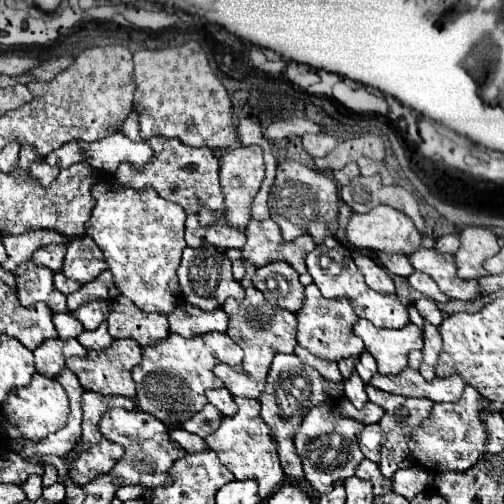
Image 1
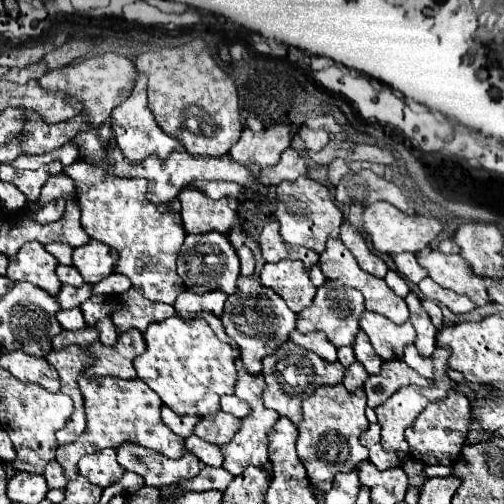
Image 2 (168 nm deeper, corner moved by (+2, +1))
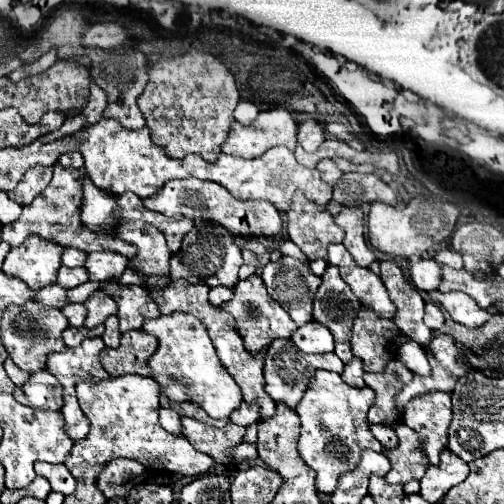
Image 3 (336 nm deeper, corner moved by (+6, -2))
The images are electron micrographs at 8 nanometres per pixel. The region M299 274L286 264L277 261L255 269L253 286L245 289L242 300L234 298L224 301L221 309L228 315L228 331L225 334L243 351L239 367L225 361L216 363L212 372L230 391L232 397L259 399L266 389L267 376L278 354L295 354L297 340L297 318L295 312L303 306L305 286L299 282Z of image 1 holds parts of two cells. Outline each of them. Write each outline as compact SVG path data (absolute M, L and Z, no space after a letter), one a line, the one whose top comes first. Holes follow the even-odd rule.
M277 261L255 269L252 282L273 309L295 313L303 306L305 292L305 286L299 282L298 276L286 262Z
M253 286L245 289L244 299L227 299L221 309L229 318L228 331L225 334L242 349L243 360L239 367L228 365L225 361L216 363L212 372L221 380L226 390L230 391L232 397L259 399L266 389L273 358L281 353L295 354L295 349L299 347L296 315L284 309L273 309L262 292Z

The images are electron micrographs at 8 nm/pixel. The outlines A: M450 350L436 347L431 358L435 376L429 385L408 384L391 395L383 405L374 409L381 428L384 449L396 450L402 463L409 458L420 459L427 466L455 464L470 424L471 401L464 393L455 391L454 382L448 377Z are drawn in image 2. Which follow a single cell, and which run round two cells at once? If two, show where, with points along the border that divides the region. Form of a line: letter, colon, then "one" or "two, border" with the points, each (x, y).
A: two, border (453, 387), (443, 398), (429, 402), (404, 430), (404, 438), (411, 457)

